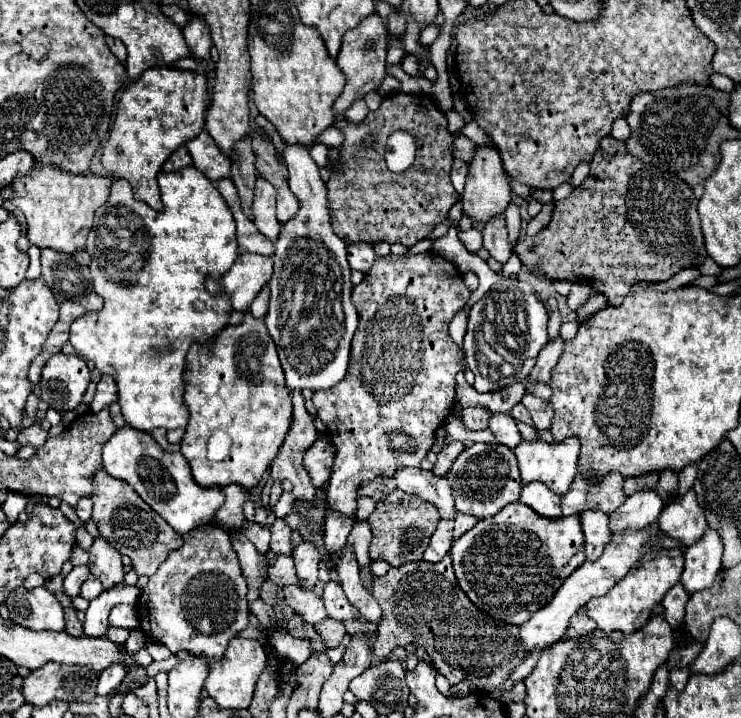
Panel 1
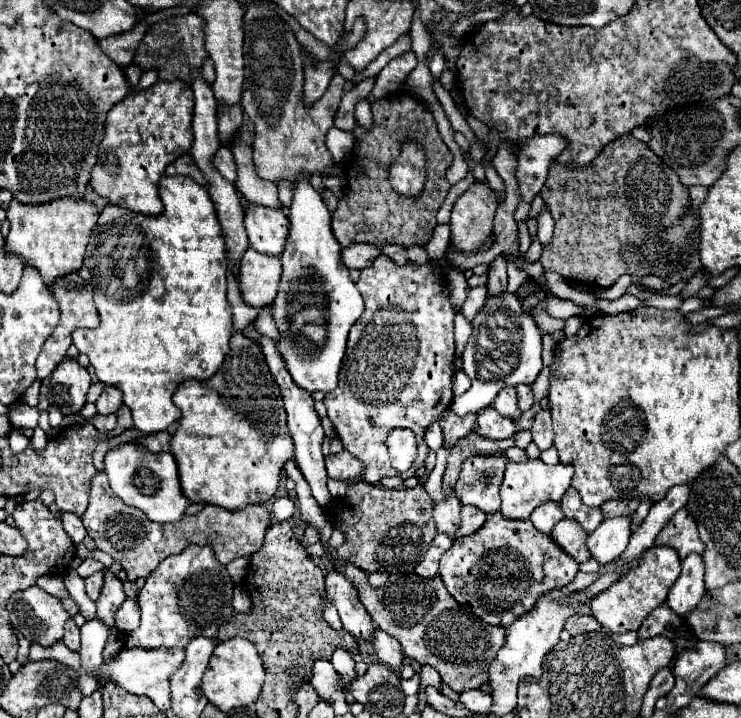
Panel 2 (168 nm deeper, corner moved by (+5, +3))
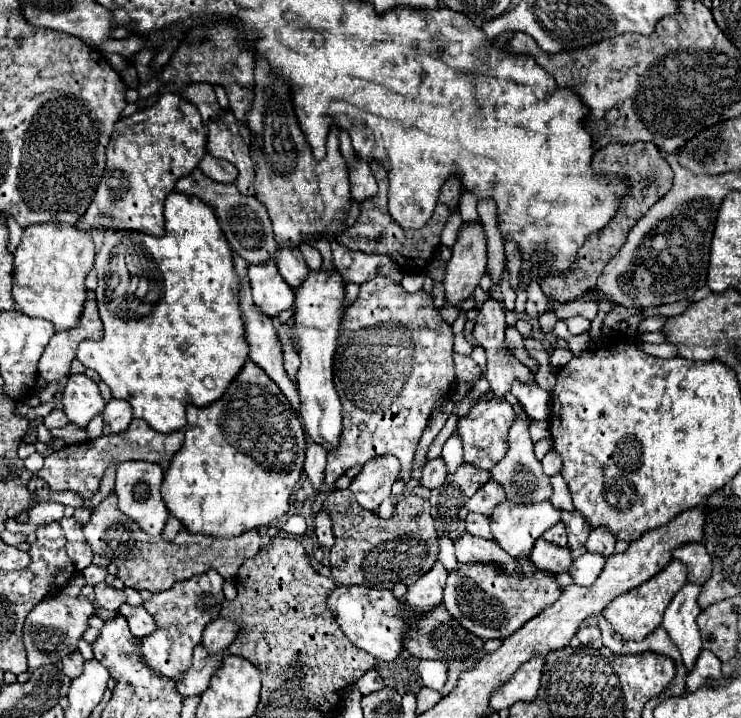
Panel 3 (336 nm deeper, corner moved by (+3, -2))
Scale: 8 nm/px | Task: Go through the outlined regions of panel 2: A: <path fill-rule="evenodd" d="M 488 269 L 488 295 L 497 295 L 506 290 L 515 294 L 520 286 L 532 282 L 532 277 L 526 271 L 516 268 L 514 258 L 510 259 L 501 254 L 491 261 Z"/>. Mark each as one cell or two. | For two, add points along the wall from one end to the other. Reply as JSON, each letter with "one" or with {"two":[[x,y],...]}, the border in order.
{"A":{"two":[[508,258],[506,260],[506,289]]}}

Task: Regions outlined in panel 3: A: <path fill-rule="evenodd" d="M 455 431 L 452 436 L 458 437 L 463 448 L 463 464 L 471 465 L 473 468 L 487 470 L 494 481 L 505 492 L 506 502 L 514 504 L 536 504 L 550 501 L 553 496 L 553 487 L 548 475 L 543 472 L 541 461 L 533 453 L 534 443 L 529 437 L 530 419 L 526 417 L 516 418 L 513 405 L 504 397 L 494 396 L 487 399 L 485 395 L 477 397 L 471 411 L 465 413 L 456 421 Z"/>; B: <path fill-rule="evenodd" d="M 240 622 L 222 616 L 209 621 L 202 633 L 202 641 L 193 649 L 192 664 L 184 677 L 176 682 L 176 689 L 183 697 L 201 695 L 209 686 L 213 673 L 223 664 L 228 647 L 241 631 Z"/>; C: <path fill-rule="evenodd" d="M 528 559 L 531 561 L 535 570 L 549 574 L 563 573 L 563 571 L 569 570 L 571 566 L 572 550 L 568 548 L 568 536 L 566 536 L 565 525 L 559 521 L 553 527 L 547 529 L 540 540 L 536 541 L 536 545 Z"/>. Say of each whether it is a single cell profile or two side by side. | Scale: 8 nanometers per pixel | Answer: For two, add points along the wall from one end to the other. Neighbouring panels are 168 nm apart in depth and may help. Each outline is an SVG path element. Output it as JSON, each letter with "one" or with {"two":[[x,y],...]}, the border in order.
{"A":{"two":[[515,417],[507,433],[507,448],[503,456],[490,469],[490,472]]},"B":{"two":[[200,643],[211,653],[226,649]]},"C":{"two":[[541,539],[558,547],[567,548]]}}

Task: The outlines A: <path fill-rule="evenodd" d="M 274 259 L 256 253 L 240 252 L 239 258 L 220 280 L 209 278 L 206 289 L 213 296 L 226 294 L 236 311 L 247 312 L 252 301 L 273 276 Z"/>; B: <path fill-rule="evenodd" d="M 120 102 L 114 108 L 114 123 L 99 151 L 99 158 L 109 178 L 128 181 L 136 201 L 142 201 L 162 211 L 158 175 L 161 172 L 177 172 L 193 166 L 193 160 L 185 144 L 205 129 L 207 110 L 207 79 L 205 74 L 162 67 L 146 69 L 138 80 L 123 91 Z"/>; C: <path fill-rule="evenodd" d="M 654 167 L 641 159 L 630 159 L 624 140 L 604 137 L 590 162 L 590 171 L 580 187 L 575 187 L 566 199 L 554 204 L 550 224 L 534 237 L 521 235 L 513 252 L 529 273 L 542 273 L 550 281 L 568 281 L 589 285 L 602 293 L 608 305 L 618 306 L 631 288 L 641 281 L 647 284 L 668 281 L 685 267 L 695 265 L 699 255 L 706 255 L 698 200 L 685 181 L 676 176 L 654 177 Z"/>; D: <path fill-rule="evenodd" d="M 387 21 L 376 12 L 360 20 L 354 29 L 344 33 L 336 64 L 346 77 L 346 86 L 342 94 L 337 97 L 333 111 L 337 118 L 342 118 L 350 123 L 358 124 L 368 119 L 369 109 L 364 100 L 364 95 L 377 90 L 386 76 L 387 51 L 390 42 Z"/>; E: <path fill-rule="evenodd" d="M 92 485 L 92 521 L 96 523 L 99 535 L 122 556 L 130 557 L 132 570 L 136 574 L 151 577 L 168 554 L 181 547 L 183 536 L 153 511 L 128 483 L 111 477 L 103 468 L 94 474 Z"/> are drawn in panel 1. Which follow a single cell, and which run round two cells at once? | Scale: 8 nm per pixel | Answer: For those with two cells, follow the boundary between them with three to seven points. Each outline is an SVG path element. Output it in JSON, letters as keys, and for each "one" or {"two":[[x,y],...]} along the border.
{"A":"one","B":{"two":[[184,146],[178,147],[161,165],[162,171]]},"C":"one","D":{"two":[[363,98],[360,97],[352,102],[341,117]]},"E":"one"}

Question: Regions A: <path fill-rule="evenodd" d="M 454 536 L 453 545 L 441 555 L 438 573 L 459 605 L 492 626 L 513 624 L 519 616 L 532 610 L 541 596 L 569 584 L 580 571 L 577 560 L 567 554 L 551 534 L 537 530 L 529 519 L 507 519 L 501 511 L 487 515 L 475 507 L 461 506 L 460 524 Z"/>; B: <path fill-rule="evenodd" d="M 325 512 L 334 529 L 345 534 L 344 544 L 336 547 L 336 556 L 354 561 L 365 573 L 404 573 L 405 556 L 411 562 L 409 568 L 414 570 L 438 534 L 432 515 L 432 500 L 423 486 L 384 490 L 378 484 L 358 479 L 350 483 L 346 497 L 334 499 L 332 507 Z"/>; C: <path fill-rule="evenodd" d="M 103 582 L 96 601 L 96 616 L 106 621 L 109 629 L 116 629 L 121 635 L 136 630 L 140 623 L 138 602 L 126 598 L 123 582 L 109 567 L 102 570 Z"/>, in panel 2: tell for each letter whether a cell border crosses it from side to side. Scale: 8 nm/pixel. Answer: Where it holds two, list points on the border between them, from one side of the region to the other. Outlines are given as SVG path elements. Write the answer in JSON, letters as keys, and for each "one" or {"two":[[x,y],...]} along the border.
{"A":{"two":[[488,515],[480,527],[467,535],[456,537]]},"B":"one","C":{"two":[[125,597],[115,611],[114,627]]}}

